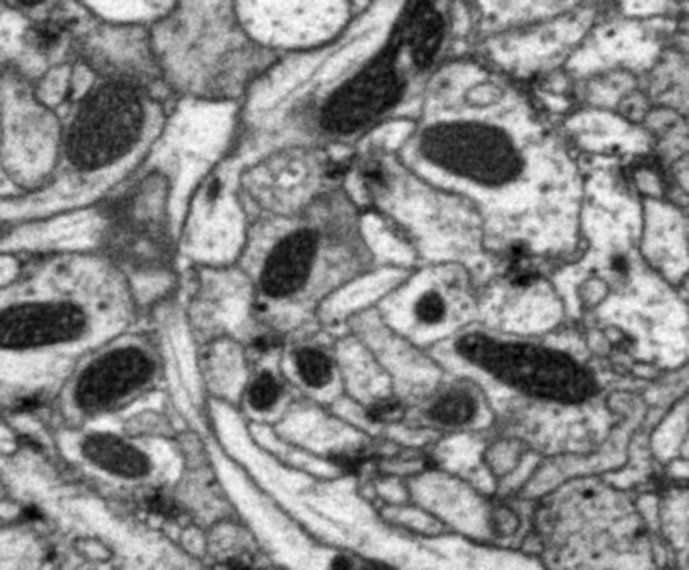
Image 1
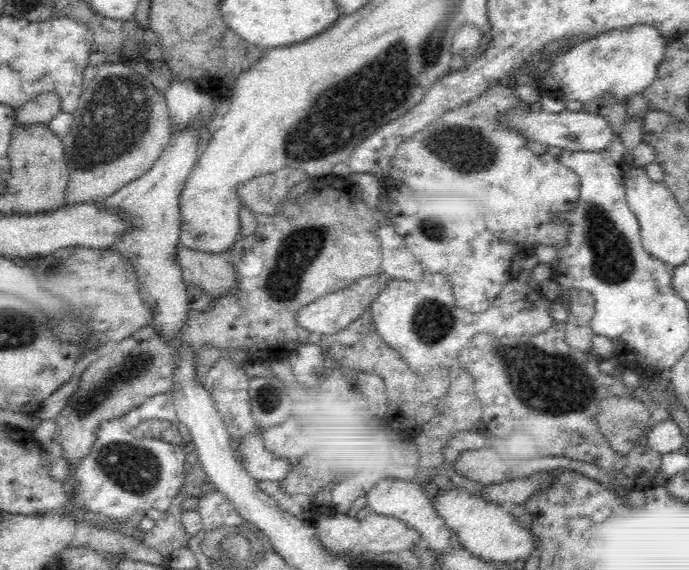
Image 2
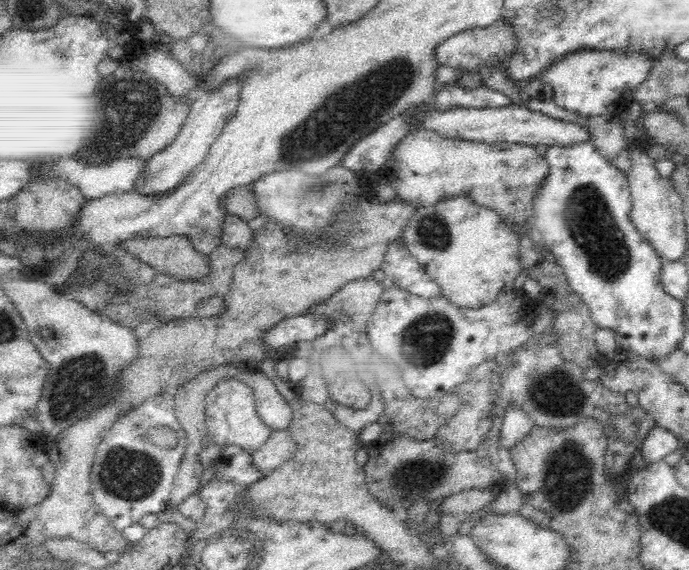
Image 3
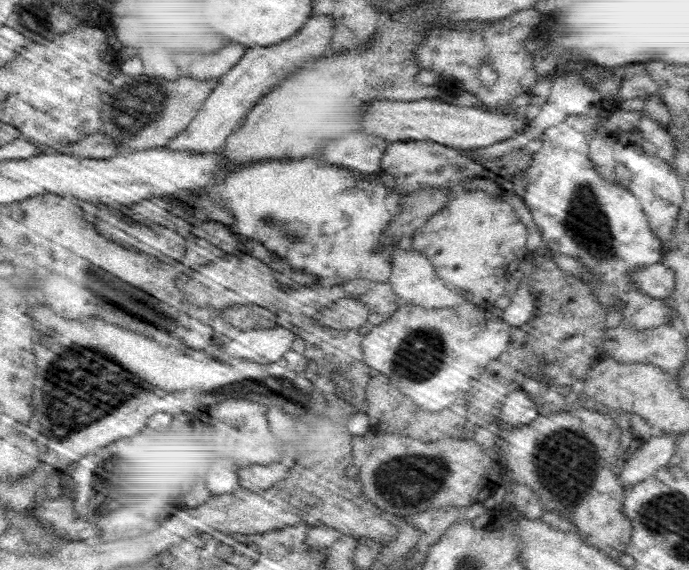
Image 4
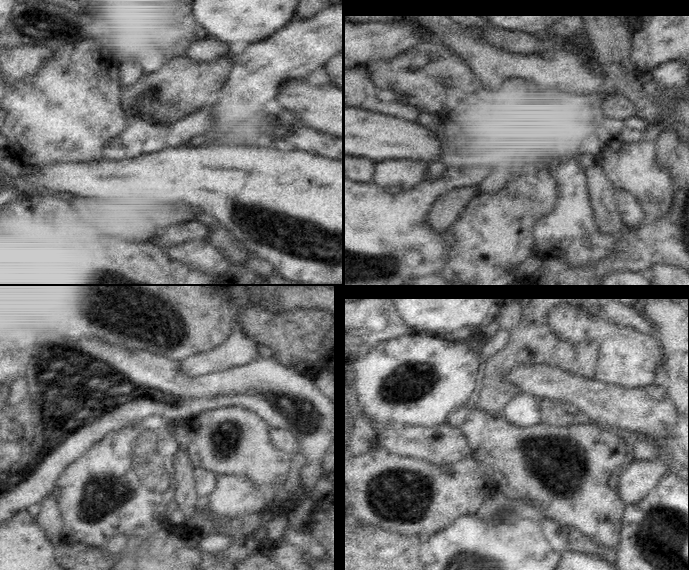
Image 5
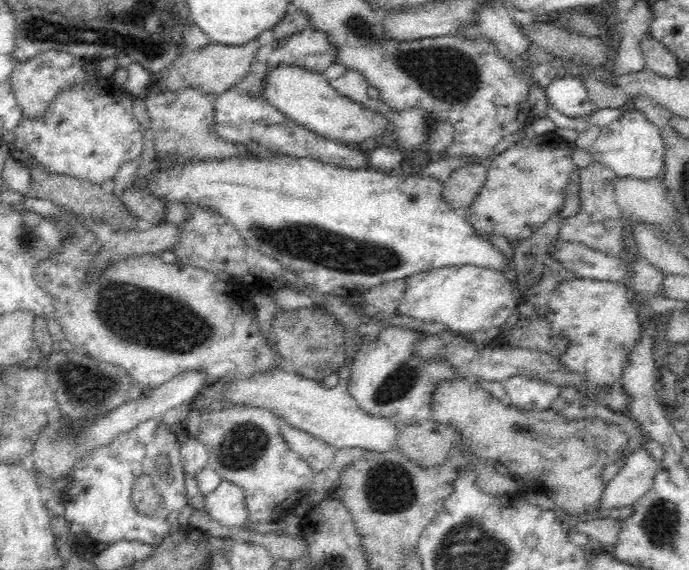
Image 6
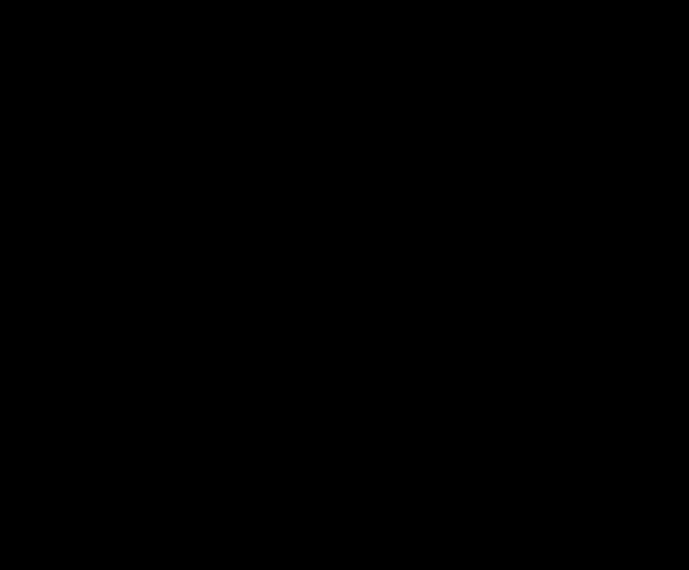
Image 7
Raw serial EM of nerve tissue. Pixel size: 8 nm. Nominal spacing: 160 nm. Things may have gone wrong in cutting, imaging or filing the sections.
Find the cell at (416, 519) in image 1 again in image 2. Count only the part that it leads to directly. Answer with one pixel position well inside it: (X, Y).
(371, 533)

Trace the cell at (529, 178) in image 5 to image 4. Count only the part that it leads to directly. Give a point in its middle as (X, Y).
(478, 241)

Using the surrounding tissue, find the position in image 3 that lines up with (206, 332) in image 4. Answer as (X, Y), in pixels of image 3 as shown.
(206, 332)

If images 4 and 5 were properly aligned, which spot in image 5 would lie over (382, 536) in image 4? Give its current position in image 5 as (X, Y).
(381, 549)

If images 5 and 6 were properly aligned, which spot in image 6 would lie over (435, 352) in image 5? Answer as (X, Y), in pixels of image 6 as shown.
(436, 339)

